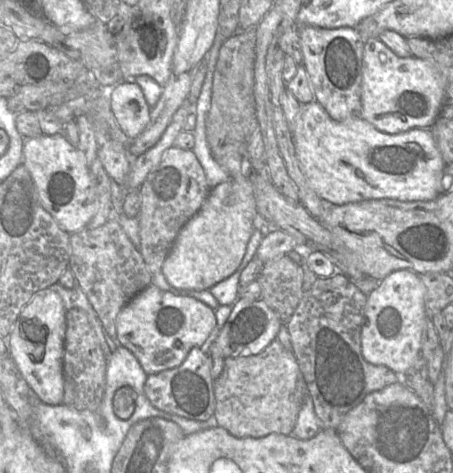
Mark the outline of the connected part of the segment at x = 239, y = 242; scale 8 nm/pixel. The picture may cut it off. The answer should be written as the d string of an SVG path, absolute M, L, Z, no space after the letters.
M230 179L210 189L203 205L180 230L173 247L167 256L162 273L167 282L181 290L209 290L217 283L230 277L240 266L248 242L253 234L256 216L254 190L249 179L237 181Z

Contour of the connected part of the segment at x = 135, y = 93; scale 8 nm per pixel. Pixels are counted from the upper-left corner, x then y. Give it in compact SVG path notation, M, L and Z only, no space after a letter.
M120 81L103 87L111 89L111 109L118 125L130 141L134 140L144 131L150 119L151 107L141 87L134 81Z

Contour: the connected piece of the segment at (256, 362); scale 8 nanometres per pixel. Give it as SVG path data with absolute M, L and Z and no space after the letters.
M277 339L256 355L224 359L221 374L213 380L213 389L213 416L217 426L236 438L260 438L272 433L291 435L307 395L306 384L293 351L285 348Z

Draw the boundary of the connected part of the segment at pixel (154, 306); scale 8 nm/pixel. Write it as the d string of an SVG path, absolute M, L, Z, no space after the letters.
M154 285L142 290L123 307L116 330L117 342L134 354L147 375L180 366L192 348L201 348L217 332L212 308L195 298L178 296Z

